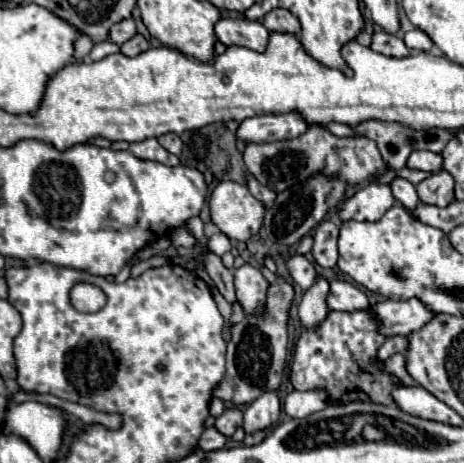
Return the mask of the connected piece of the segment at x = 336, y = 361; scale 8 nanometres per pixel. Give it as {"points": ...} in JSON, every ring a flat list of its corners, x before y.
{"points":[[330,311,316,331,304,331,296,343,290,381,298,391,322,389,336,403,374,401,392,405,388,391,396,379,384,373,382,363,374,363,376,351,386,337,378,333,378,323,368,311,338,313]]}

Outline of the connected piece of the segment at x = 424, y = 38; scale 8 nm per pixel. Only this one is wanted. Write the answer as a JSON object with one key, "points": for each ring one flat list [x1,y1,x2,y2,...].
{"points":[[420,29,408,31,408,33,404,35,404,43,406,43,406,47,412,49,412,51,430,51,430,47,434,45,434,43,428,39,428,35,426,35,424,31,420,31]]}

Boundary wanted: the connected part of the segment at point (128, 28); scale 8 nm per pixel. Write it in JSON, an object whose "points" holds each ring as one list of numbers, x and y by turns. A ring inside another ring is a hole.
{"points":[[124,19,124,21,120,21,120,23,116,23,116,25,110,27,108,39,114,41,116,45,122,45,122,43,126,43,128,39,132,39,134,35,136,35,136,25,134,25,134,21,132,21,132,19]]}

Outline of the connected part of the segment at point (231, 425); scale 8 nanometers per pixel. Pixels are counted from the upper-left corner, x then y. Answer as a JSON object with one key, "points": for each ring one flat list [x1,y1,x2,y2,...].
{"points":[[228,407,218,419,216,419,216,429,226,435,232,437,232,433,242,425,242,411,238,407]]}

